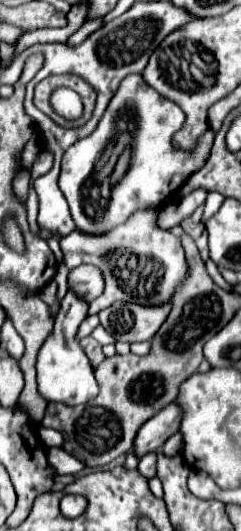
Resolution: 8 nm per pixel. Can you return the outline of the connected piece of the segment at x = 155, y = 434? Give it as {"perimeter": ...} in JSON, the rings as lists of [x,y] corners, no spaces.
{"perimeter":[[[171,402],[167,408],[157,412],[151,420],[147,420],[139,428],[137,440],[135,440],[135,446],[133,446],[137,456],[141,458],[147,452],[161,450],[165,440],[179,430],[181,416],[183,416],[183,408],[177,406],[177,402]]]}

